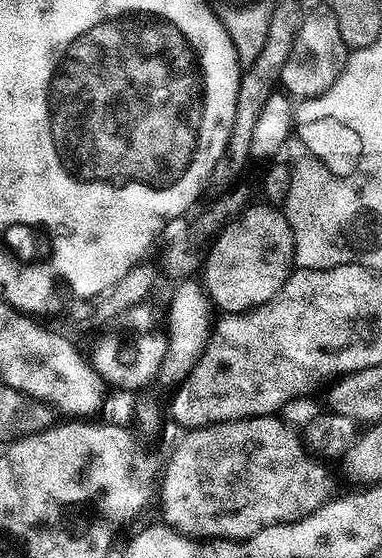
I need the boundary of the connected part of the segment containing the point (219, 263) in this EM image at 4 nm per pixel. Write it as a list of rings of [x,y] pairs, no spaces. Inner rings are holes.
[[[250,206],[216,234],[202,263],[201,282],[205,293],[218,309],[220,306],[223,314],[243,314],[271,301],[285,284],[293,262],[290,230],[280,211]]]

